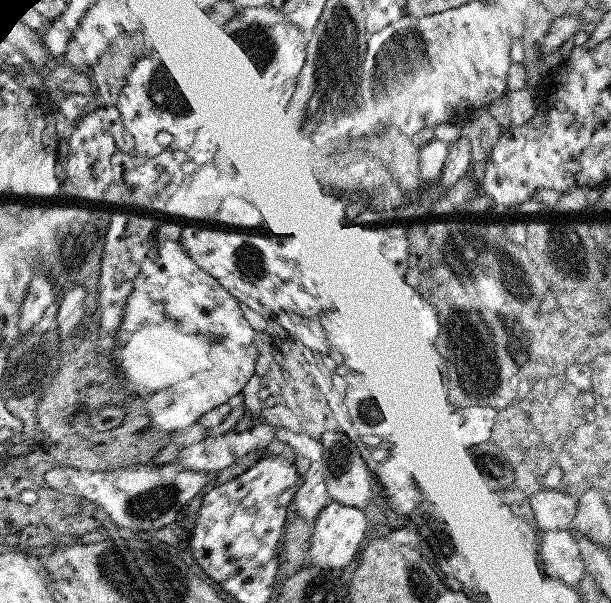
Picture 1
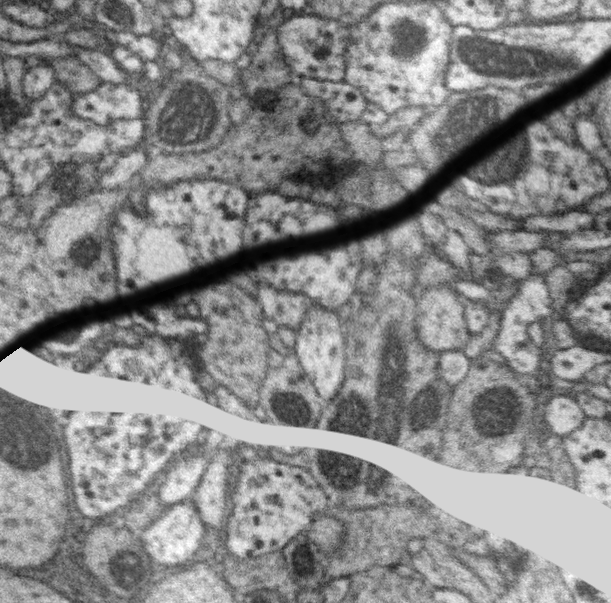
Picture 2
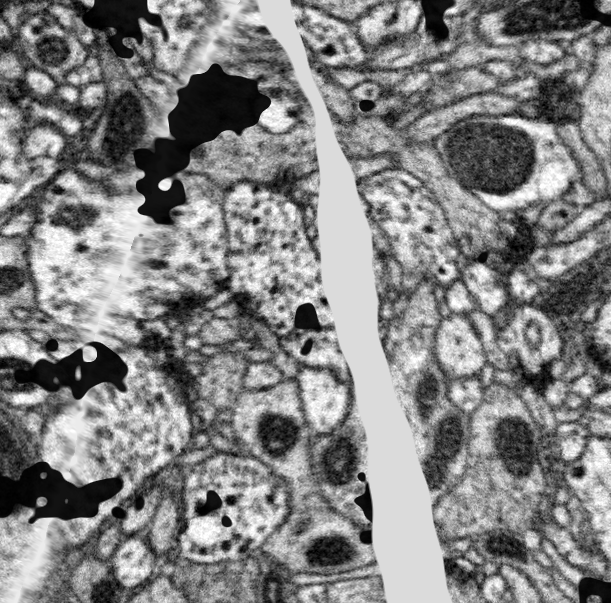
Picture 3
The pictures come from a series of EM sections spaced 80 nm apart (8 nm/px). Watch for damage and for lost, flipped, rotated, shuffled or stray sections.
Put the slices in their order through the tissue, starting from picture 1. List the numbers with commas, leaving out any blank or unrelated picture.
1, 2, 3

